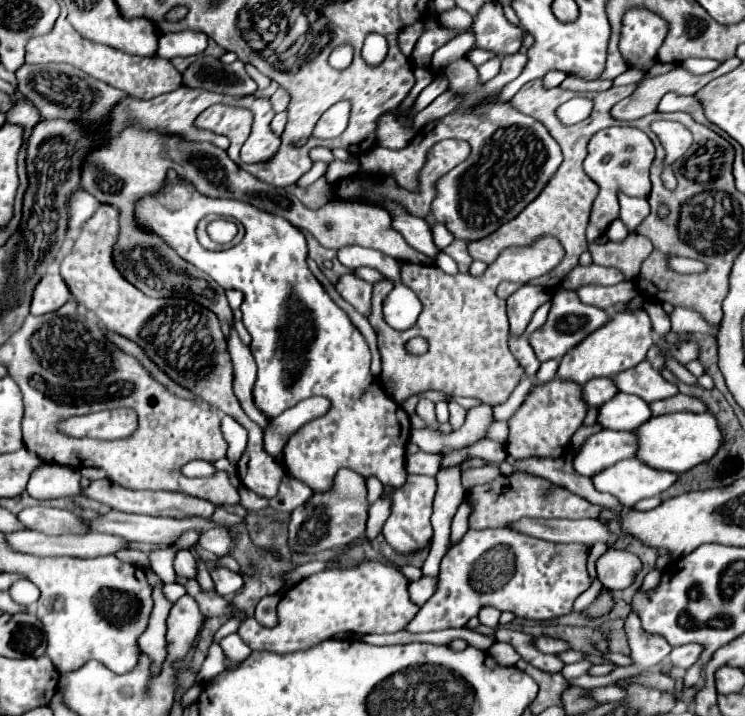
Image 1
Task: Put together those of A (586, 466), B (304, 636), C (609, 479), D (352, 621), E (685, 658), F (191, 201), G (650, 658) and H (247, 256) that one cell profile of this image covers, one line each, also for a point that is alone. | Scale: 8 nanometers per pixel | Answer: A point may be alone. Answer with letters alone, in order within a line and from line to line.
A
B D
C
E
F H
G

